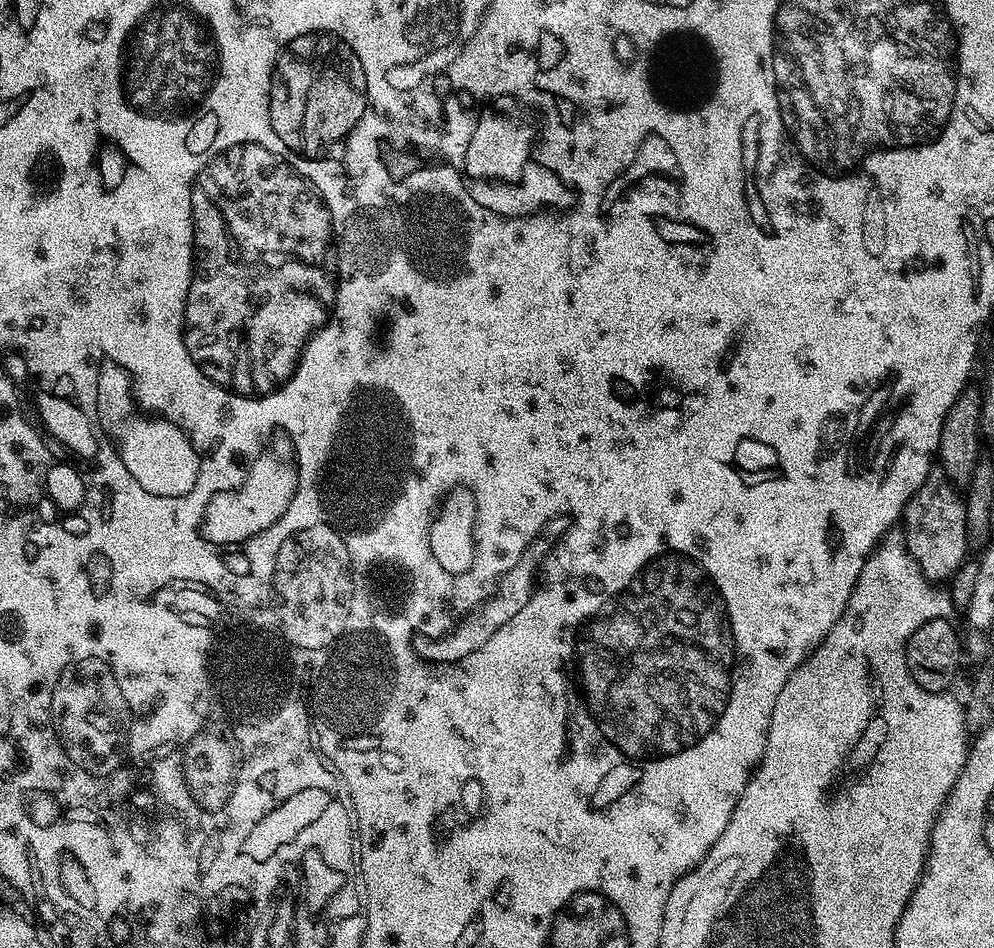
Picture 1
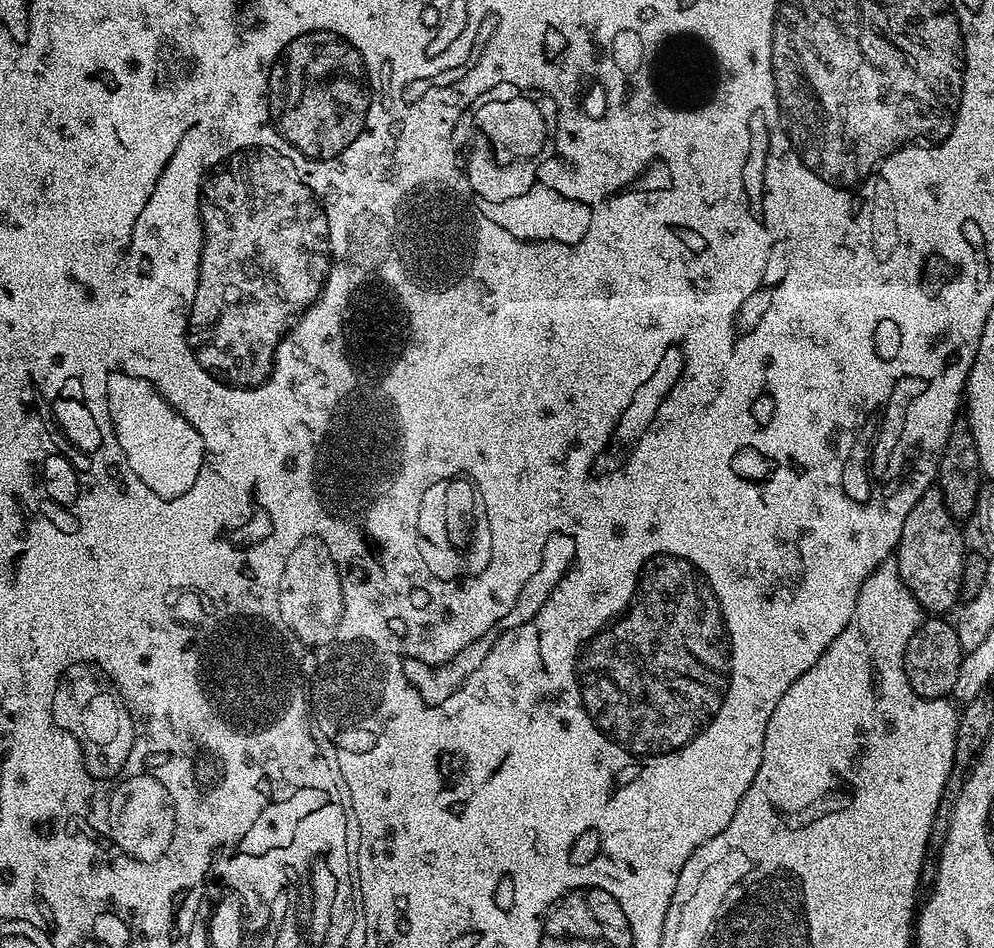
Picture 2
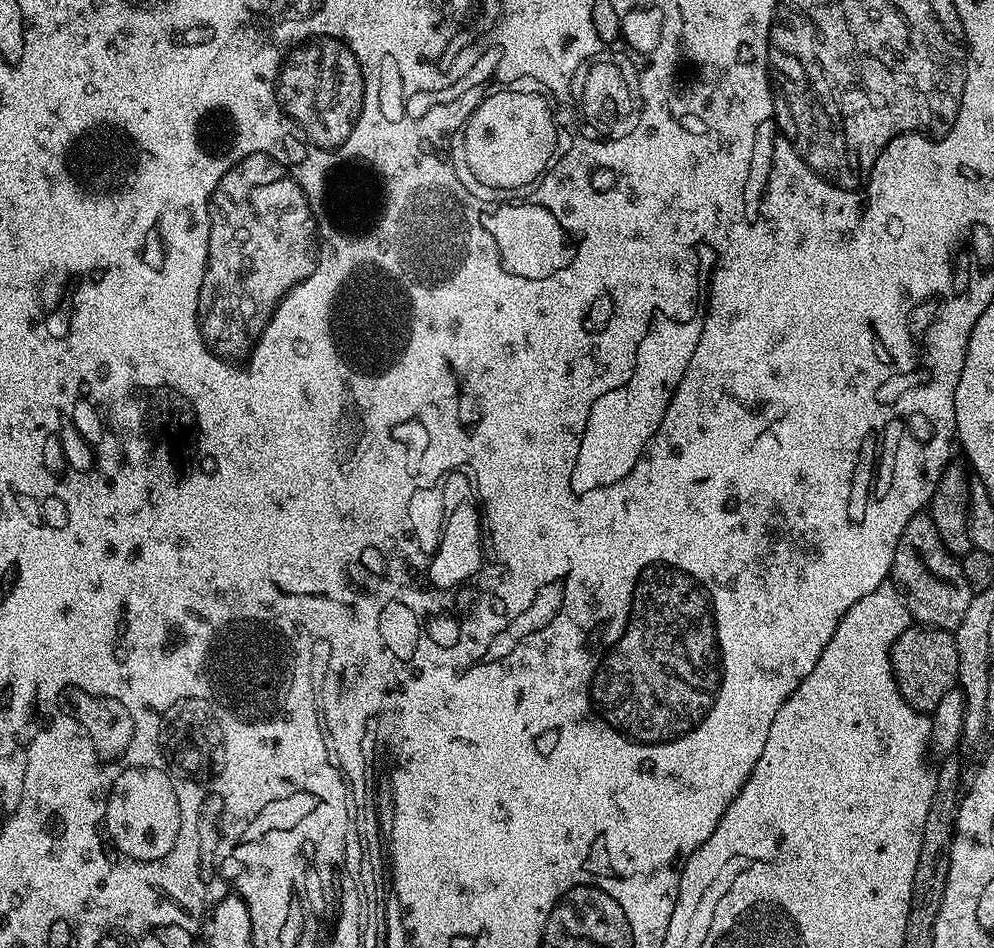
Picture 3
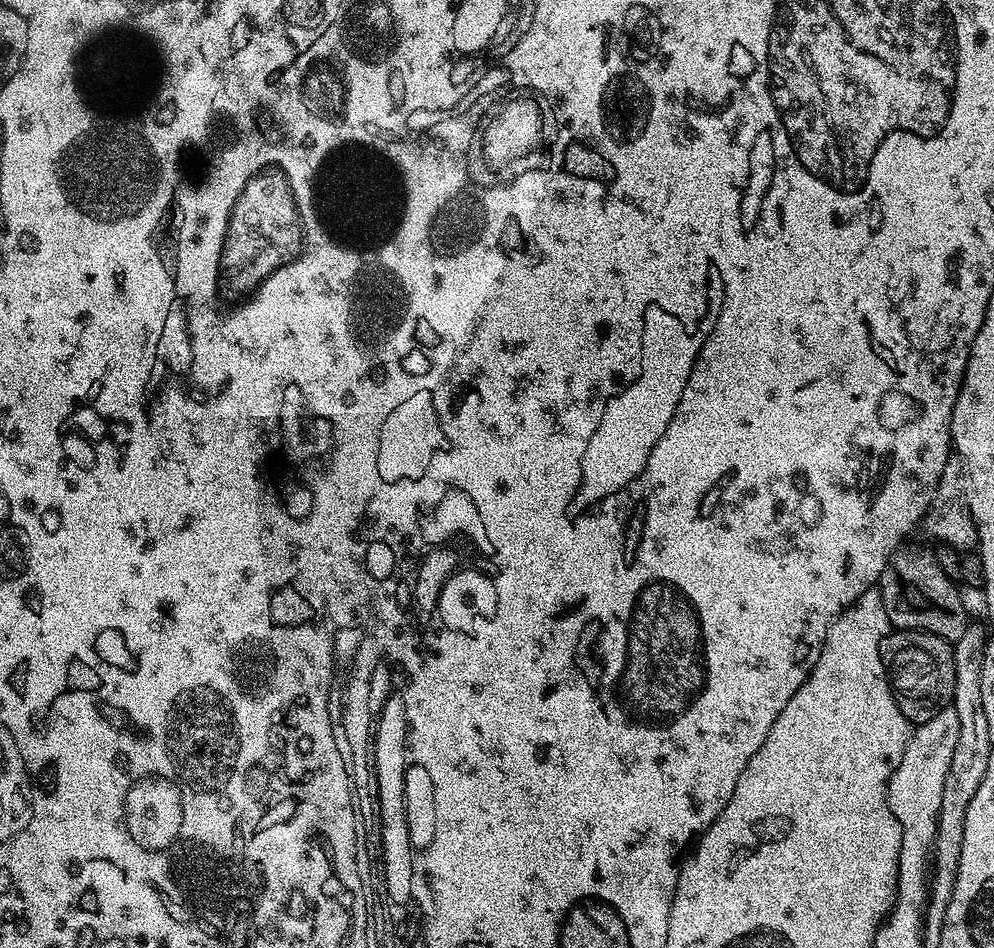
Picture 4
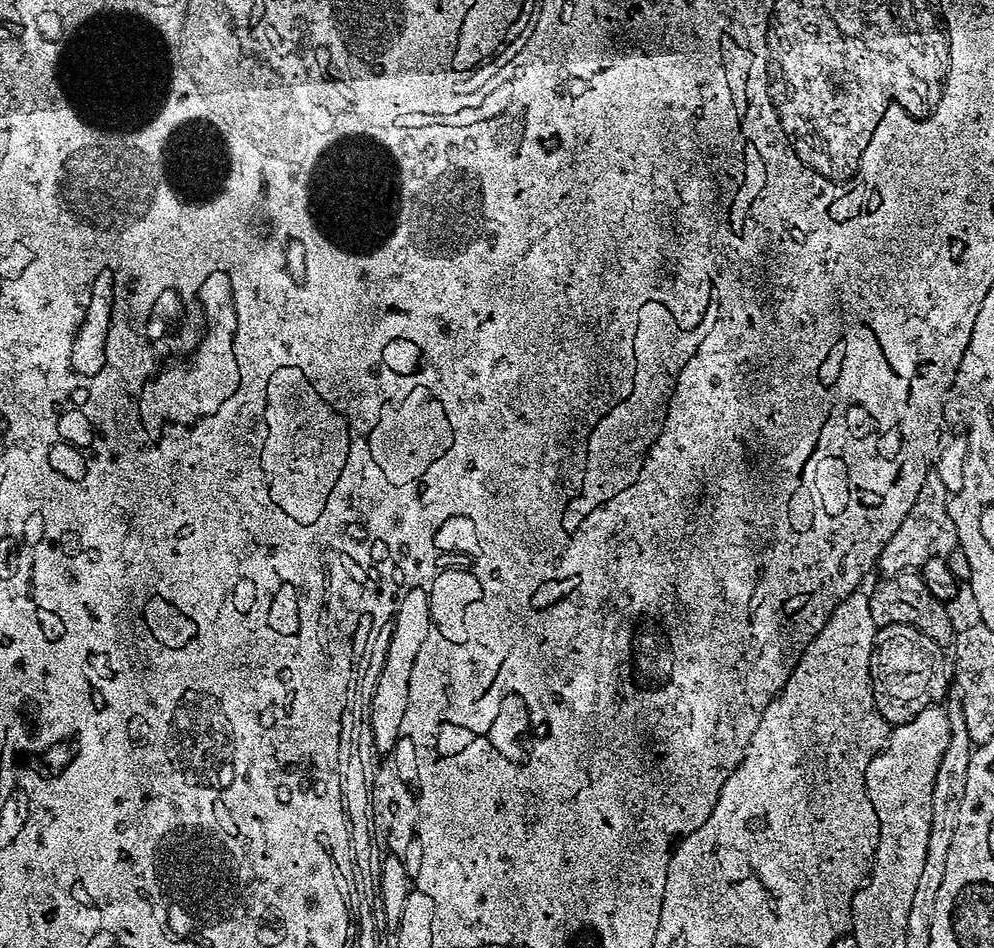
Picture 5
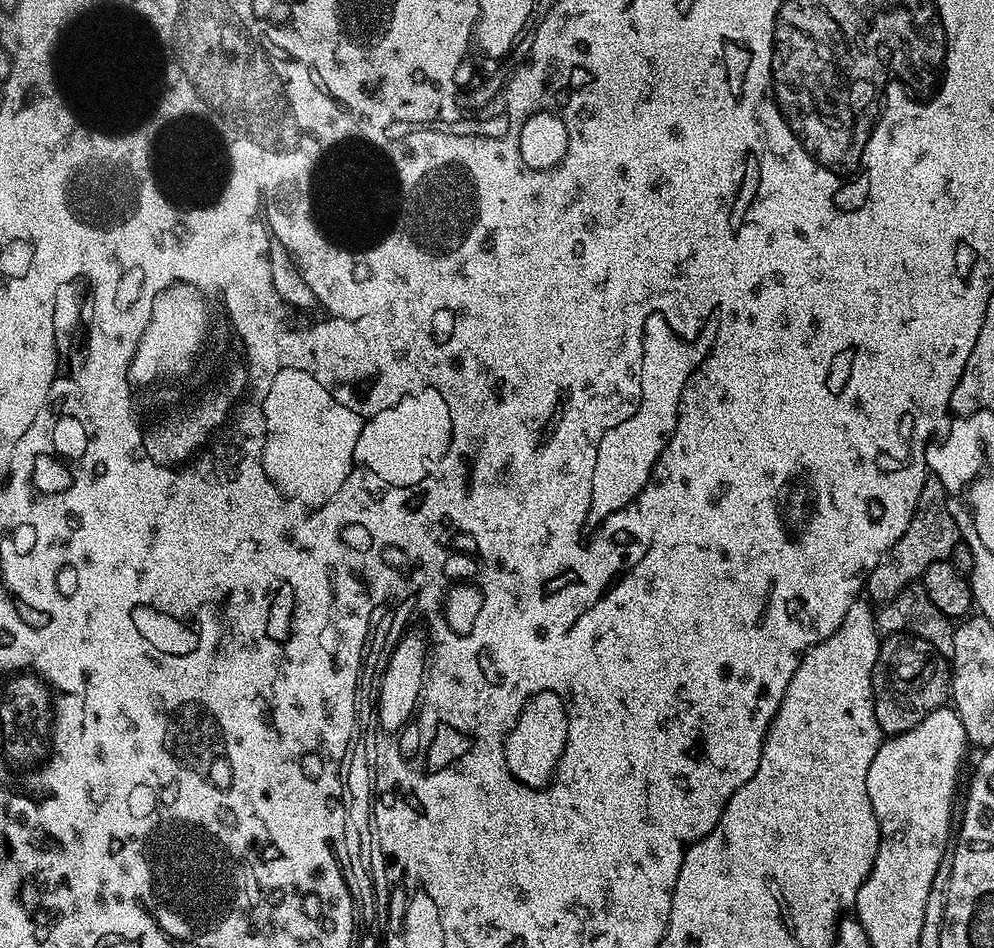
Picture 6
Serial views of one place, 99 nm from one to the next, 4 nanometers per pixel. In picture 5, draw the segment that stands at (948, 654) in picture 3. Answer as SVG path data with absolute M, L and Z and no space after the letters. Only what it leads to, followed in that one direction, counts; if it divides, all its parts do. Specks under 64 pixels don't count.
M885 624L877 627L870 654L872 692L876 695L880 713L889 725L910 722L922 710L939 705L949 695L950 660L949 657L948 660L944 657L944 652L941 645L926 638L926 634L911 628L909 624Z

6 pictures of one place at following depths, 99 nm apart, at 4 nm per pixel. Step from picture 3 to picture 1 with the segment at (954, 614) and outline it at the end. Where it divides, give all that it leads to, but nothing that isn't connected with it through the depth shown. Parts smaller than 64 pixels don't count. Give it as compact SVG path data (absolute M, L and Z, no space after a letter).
M944 474L929 475L926 483L912 495L904 507L902 535L908 552L918 562L929 579L934 582L947 581L965 563L968 552L968 523L964 509L965 497L955 492L952 480Z

